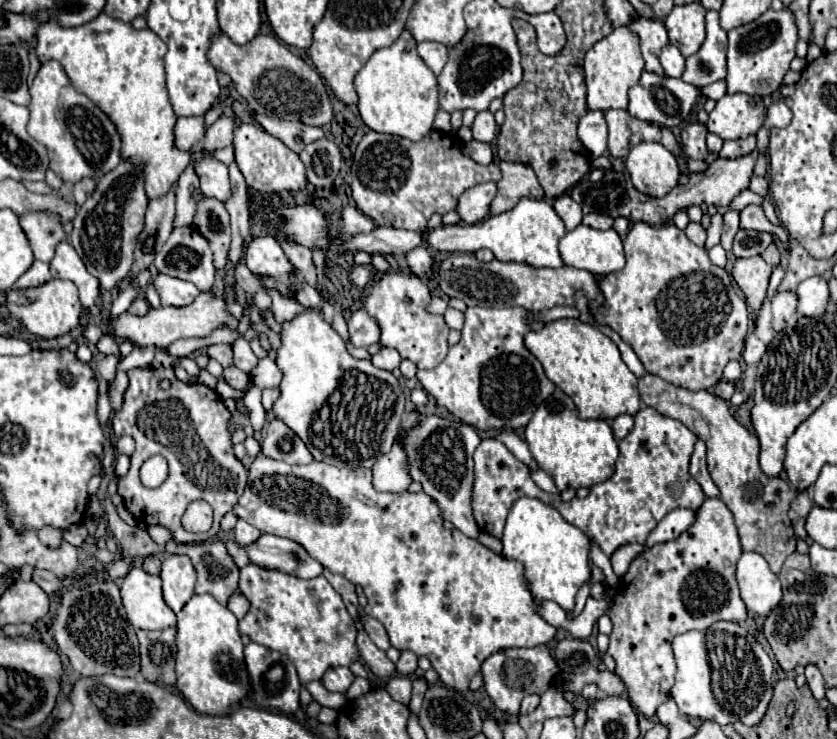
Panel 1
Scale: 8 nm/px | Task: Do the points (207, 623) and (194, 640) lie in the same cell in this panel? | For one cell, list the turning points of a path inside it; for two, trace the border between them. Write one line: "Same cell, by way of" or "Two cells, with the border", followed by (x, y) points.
Same cell, by way of (201, 632)

